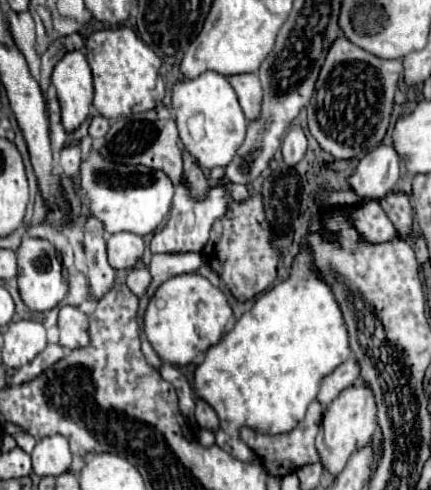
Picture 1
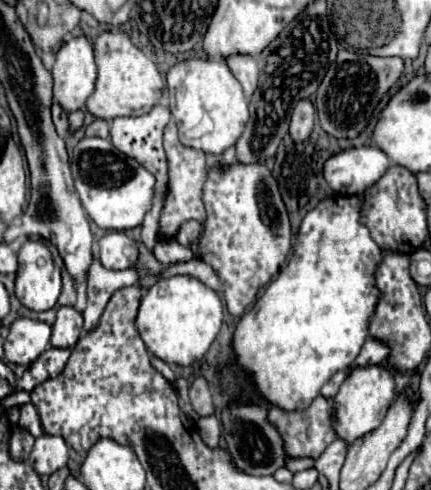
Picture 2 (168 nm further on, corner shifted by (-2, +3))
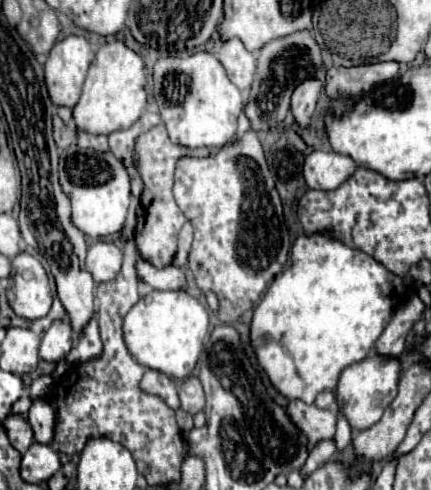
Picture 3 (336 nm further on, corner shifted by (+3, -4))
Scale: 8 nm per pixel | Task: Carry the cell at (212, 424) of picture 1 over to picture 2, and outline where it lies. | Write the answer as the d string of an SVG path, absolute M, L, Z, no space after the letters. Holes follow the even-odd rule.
M195 378L195 380L191 382L189 396L191 396L193 410L195 410L199 416L213 416L213 412L215 412L215 408L213 408L213 398L211 398L211 390L209 390L205 378Z

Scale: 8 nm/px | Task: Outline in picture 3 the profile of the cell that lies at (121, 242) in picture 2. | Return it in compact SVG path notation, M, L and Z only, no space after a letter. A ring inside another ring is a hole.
M98 241L92 247L88 247L88 255L86 255L86 271L94 277L96 283L102 281L110 281L118 275L122 267L122 249L106 243L106 241Z

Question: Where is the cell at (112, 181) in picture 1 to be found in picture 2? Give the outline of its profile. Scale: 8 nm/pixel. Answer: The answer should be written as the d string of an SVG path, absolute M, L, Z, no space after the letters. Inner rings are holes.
M83 138L75 146L71 170L81 204L89 218L105 230L131 230L143 224L145 214L153 206L155 176L137 160L119 152L105 138Z

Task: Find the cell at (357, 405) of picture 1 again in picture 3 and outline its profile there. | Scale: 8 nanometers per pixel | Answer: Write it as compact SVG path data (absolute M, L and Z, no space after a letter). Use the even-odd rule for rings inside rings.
M370 355L350 367L346 367L340 375L336 387L336 401L348 419L348 423L356 429L366 429L378 423L384 409L392 403L394 395L398 393L398 379L400 379L400 359L386 357L386 355Z

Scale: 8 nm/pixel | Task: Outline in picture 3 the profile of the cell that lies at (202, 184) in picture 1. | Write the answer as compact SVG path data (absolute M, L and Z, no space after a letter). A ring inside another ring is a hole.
M164 123L152 127L150 131L142 133L136 139L134 145L134 165L138 167L142 181L144 181L144 191L140 197L140 209L138 209L138 225L136 225L136 249L142 259L152 263L156 269L168 267L176 255L176 237L182 225L186 223L186 217L182 215L180 207L174 203L172 195L172 185L174 185L174 167L180 157L206 157L210 155L208 147L200 149L190 149L190 147L180 147L168 139Z

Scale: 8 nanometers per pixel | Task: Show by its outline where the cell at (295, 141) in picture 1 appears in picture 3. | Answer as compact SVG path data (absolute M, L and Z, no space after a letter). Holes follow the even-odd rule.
M304 79L292 93L292 113L300 127L310 123L320 91L324 89L324 81L320 79Z

